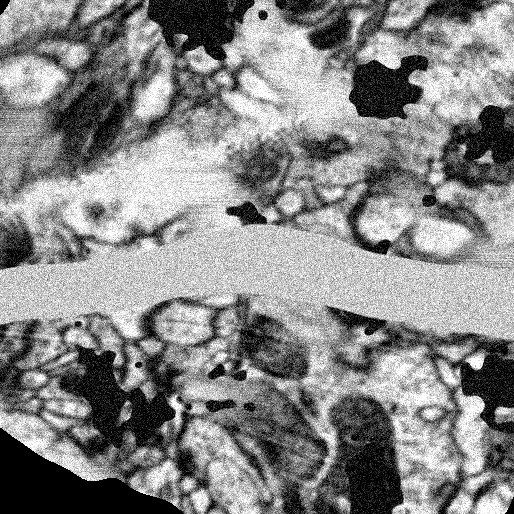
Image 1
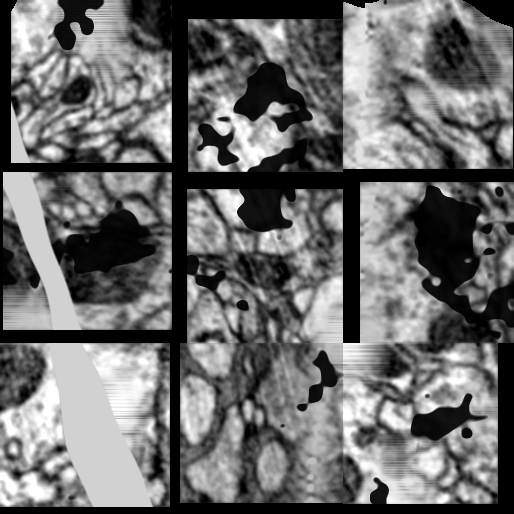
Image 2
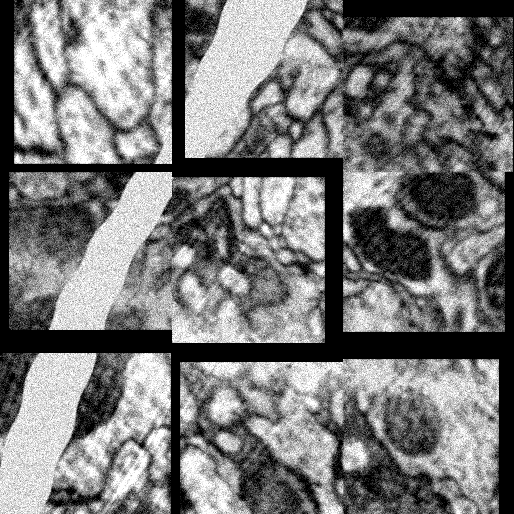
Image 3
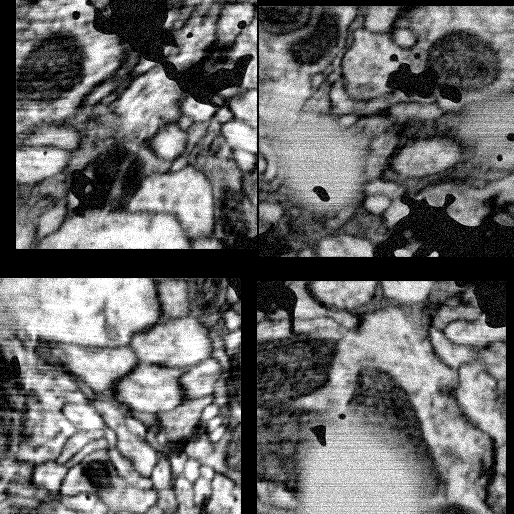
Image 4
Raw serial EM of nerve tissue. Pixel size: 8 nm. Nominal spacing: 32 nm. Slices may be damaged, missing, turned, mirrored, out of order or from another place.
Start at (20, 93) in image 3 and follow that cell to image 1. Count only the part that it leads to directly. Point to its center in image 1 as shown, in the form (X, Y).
(183, 324)

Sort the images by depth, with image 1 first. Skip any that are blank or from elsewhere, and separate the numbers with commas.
1, 2, 4, 3

